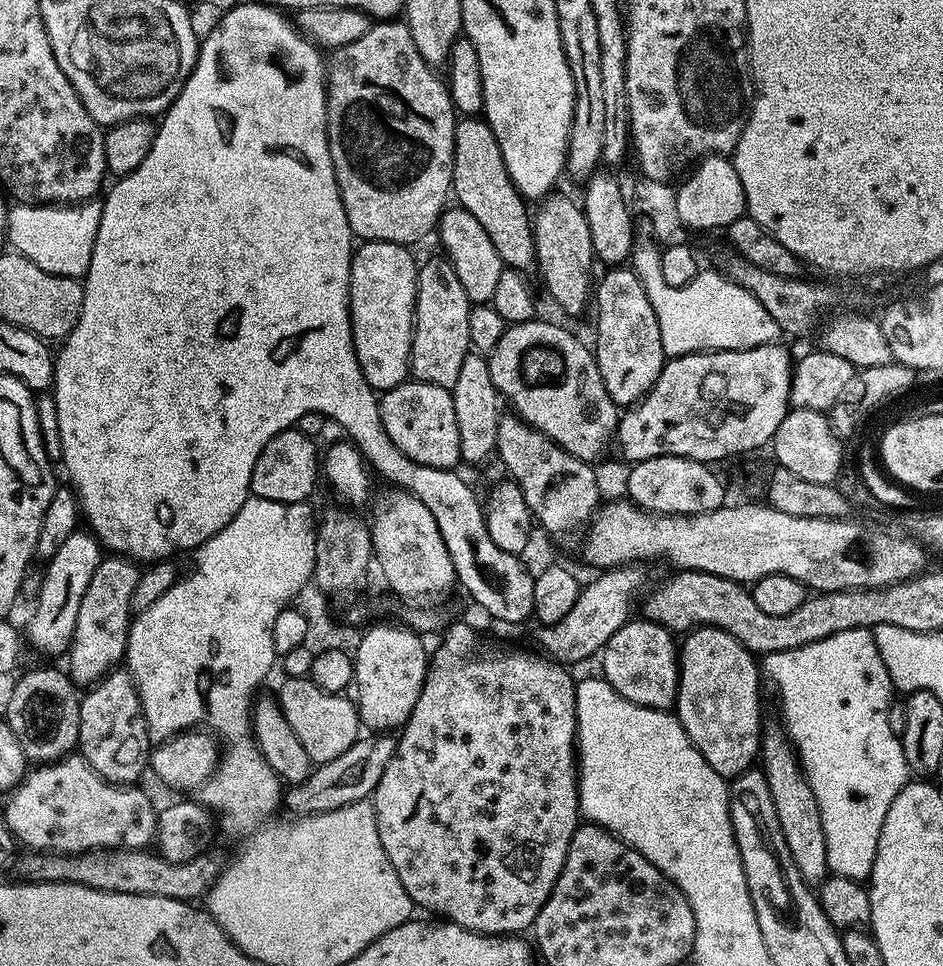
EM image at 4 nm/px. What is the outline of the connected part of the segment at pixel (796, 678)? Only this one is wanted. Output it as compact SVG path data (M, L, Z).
M867 628L842 630L838 634L830 634L830 638L822 638L818 642L810 642L794 650L769 652L763 657L762 672L767 679L768 676L772 679L774 687L780 688L780 708L784 711L782 727L788 733L788 739L792 741L792 747L800 757L804 776L810 782L810 790L818 802L818 814L822 814L822 834L826 834L829 873L833 876L845 876L851 880L867 881L872 874L874 854L878 854L878 834L882 834L882 822L886 822L886 810L890 810L890 802L898 798L898 794L910 780L906 754L900 745L900 738L894 734L894 730L890 730L890 706L894 699L894 689L890 674L886 670L886 662L882 662L882 654L878 652L875 635Z

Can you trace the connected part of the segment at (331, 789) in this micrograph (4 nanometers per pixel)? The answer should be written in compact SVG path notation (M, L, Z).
M392 734L361 735L360 739L354 742L354 746L350 746L350 750L346 750L346 754L338 754L338 758L330 758L329 760L317 763L305 784L289 787L282 796L283 807L285 809L289 808L292 811L289 813L293 817L317 816L323 812L338 810L342 806L350 806L359 800L369 799L372 793L376 791L378 782L386 770L386 765L390 762L390 758L394 758L396 742L397 737Z

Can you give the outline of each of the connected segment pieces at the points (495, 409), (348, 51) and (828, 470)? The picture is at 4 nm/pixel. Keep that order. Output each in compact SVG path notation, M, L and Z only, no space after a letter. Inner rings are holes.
M480 354L465 355L458 370L458 382L454 382L450 391L454 402L454 418L458 418L461 461L466 465L480 464L491 456L493 459L498 442L498 422L502 415L502 397L490 378L487 359Z
M388 18L383 22L373 23L366 30L366 34L362 34L362 38L358 38L354 42L349 44L342 44L339 48L335 49L330 56L330 69L328 73L328 141L330 142L330 158L334 162L334 170L336 171L336 181L340 187L340 197L344 203L344 209L346 210L346 218L348 219L349 226L352 227L353 237L359 238L361 241L367 242L369 240L389 240L395 244L402 244L405 246L412 246L415 240L420 240L432 227L437 227L436 219L440 216L440 211L444 208L444 203L447 202L448 196L450 200L450 193L452 192L452 159L454 158L454 146L456 145L456 122L458 119L457 109L452 102L452 94L447 83L444 84L436 77L437 70L431 63L424 60L422 54L418 52L418 48L414 44L413 38L411 38L410 30L404 22L401 22L396 18Z
M809 408L791 409L770 441L777 465L808 482L835 483L842 468L840 440L830 427L829 417Z

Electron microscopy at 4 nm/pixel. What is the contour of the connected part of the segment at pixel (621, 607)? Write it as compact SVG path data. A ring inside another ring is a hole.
M620 565L601 571L592 582L585 583L574 607L561 622L543 625L538 640L545 653L556 663L573 666L596 655L618 629L631 619L632 608L646 580L641 565Z

